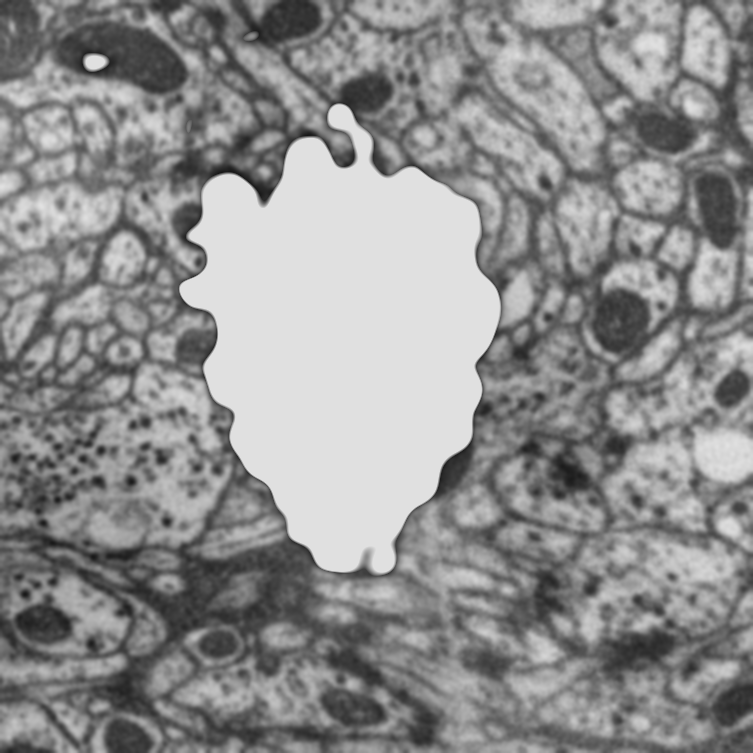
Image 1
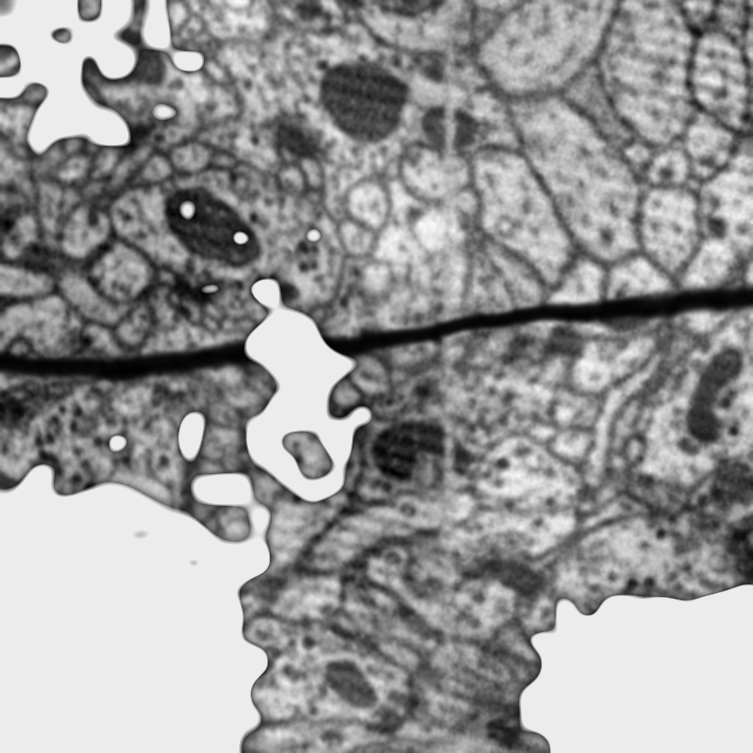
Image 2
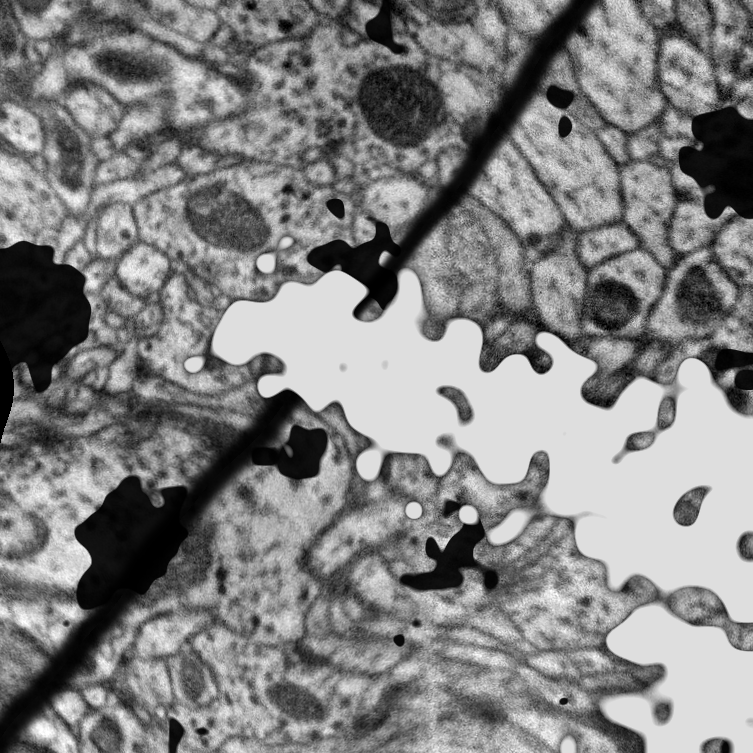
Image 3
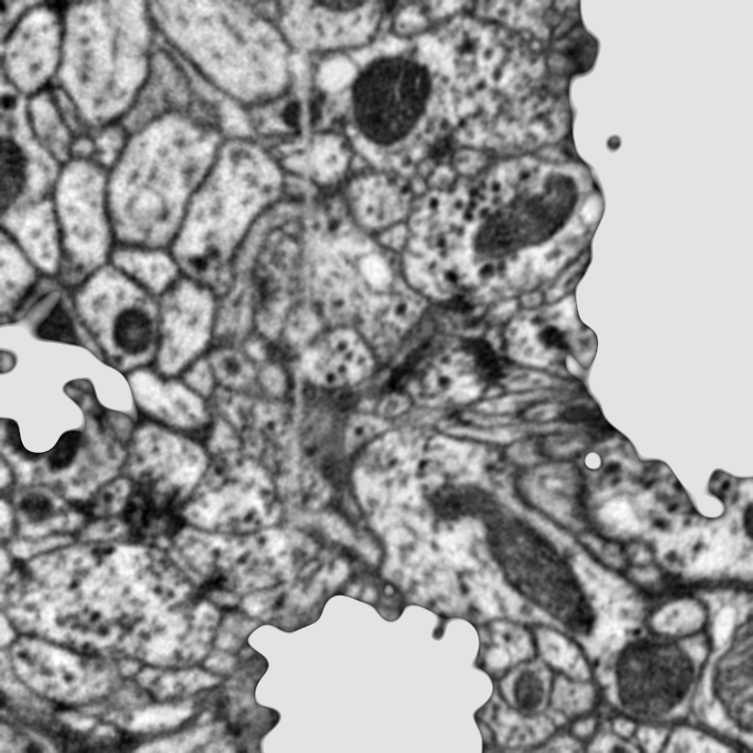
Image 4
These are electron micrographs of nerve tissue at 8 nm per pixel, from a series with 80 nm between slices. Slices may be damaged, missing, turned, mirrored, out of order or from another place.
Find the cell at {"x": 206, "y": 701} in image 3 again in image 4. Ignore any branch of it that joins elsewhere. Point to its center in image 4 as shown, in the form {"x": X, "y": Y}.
{"x": 528, "y": 687}

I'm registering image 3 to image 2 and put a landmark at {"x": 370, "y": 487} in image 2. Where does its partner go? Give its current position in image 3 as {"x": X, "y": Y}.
{"x": 352, "y": 489}

